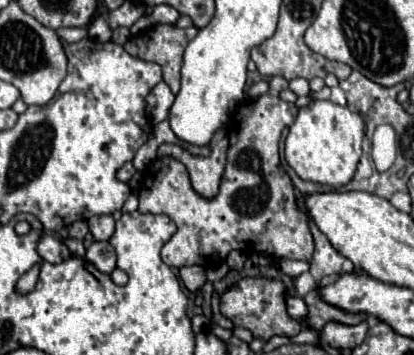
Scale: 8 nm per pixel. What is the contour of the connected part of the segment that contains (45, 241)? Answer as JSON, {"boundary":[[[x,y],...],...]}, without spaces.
{"boundary":[[[44,235],[38,243],[38,255],[48,263],[62,263],[64,259],[70,259],[72,253],[64,245],[62,239],[52,237],[52,235]]]}

